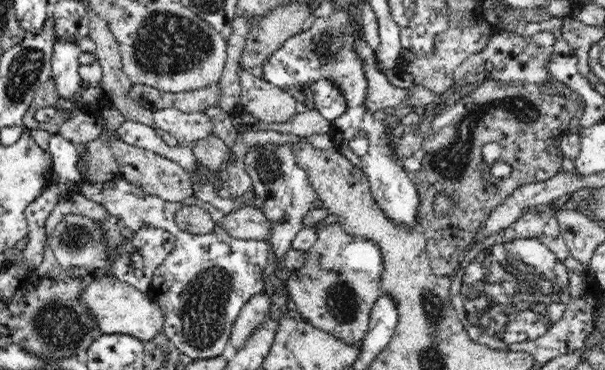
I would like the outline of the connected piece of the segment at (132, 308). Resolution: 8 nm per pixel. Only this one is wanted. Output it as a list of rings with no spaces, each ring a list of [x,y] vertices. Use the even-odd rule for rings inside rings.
[[[96,275],[92,276],[90,286],[85,288],[81,292],[81,301],[83,305],[90,311],[90,314],[94,317],[98,328],[102,334],[125,334],[128,336],[136,337],[142,342],[152,342],[156,335],[162,333],[164,329],[164,313],[162,309],[151,299],[150,295],[146,292],[140,292],[135,289],[132,285],[126,284],[125,282],[119,281],[114,277]]]

